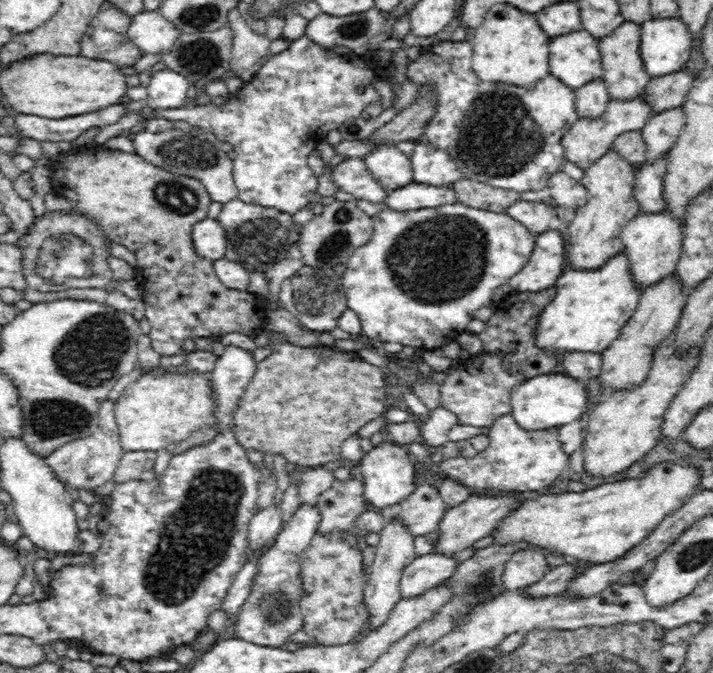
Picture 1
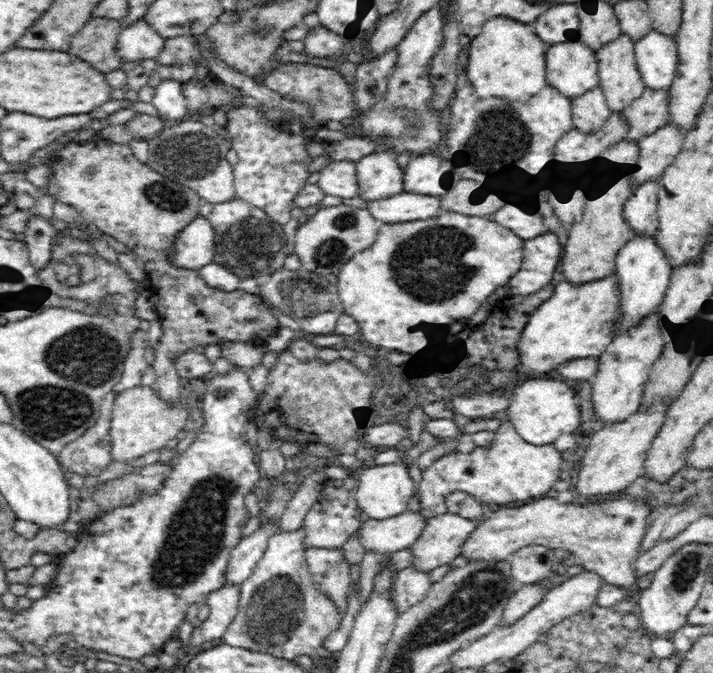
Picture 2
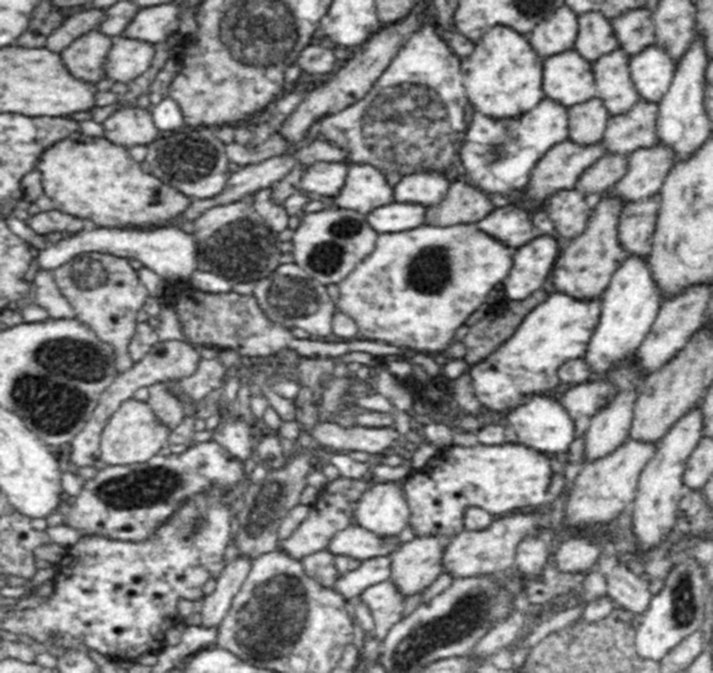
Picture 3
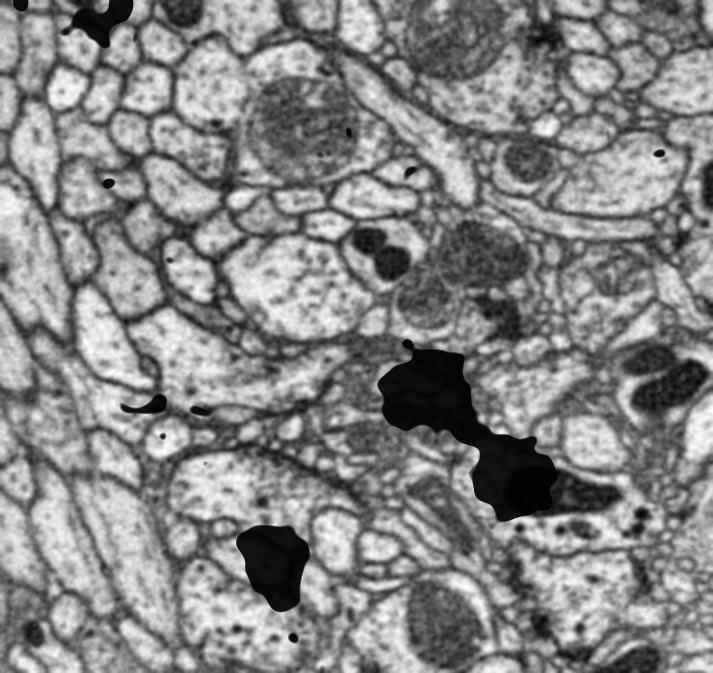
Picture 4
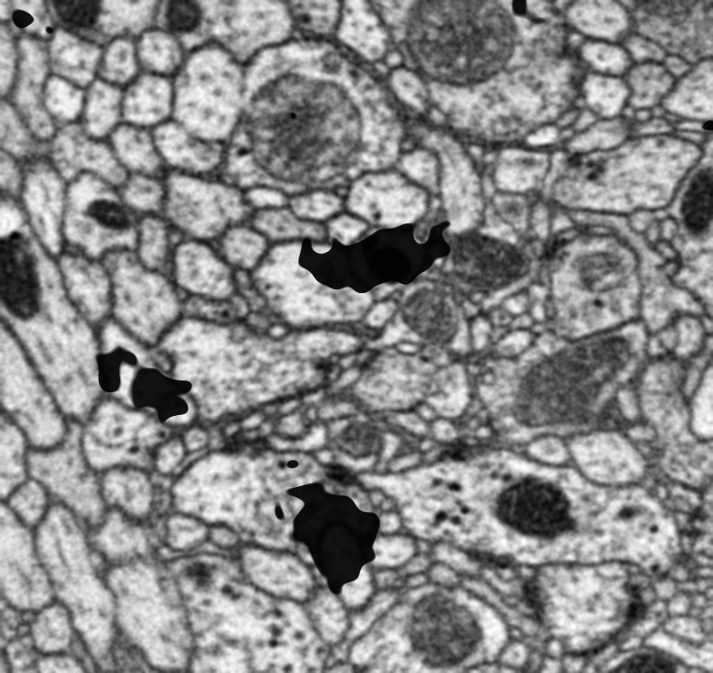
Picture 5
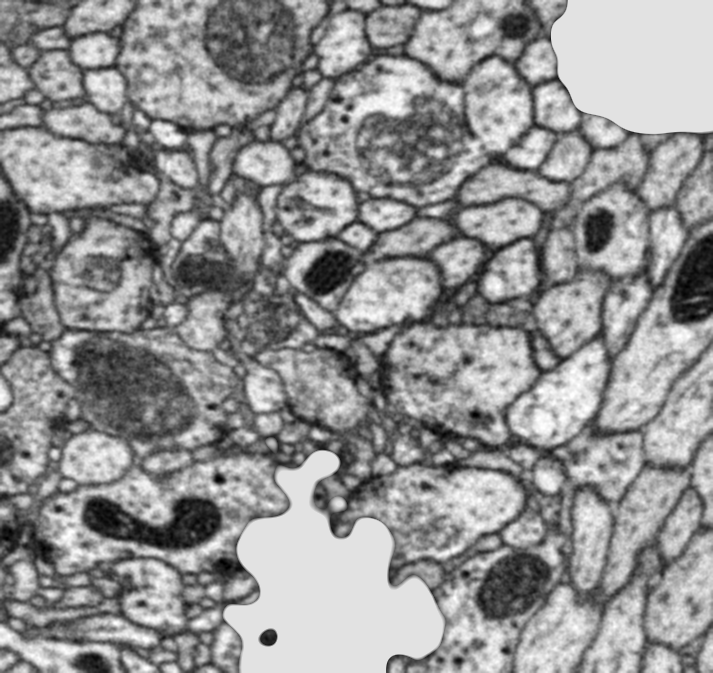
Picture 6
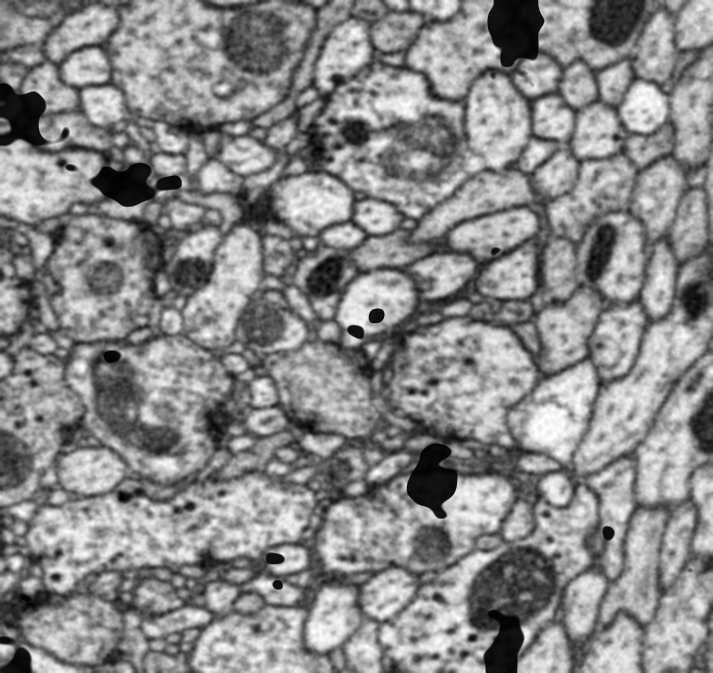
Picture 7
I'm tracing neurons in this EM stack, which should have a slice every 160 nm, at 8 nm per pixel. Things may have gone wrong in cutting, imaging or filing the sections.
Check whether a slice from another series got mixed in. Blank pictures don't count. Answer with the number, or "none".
none

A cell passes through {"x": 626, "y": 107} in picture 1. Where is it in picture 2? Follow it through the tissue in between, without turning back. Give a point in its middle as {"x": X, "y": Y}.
{"x": 574, "y": 154}

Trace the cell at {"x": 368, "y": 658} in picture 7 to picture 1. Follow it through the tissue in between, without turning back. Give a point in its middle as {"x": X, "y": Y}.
{"x": 461, "y": 527}

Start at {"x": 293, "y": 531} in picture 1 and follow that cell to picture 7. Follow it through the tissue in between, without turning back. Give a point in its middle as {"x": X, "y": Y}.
{"x": 265, "y": 651}

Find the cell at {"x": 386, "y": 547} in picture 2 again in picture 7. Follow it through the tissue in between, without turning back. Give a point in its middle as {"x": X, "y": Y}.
{"x": 294, "y": 559}

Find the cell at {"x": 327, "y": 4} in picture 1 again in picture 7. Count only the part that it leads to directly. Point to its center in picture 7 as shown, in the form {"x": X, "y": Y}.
{"x": 348, "y": 48}

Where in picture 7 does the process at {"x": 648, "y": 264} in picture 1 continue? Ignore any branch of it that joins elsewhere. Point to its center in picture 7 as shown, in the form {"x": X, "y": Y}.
{"x": 553, "y": 420}

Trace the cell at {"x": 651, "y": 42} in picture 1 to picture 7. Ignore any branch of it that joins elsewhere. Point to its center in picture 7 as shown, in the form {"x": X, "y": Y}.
{"x": 645, "y": 108}

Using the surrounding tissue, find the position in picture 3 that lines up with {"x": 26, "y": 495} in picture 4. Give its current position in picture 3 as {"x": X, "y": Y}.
{"x": 686, "y": 495}

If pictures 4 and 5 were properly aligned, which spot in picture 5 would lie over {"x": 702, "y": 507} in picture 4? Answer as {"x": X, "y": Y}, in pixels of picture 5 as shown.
{"x": 709, "y": 513}

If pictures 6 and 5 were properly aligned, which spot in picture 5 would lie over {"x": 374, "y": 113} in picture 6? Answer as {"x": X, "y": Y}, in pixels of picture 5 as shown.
{"x": 334, "y": 107}

